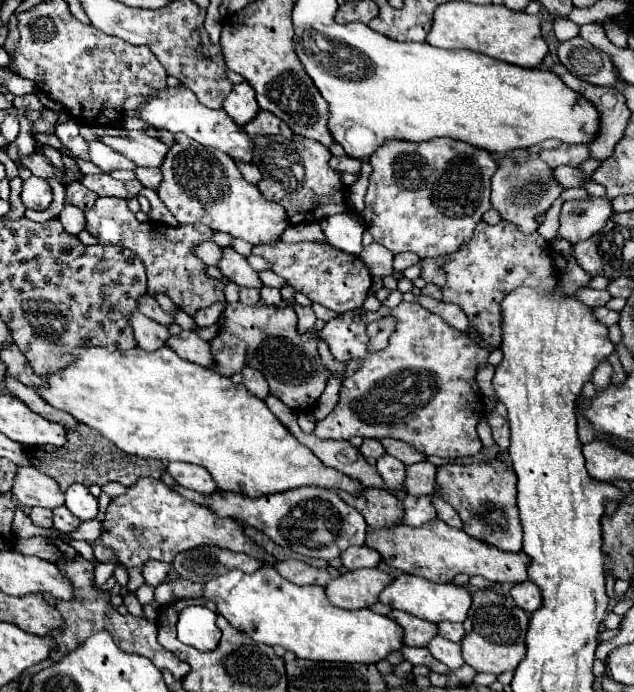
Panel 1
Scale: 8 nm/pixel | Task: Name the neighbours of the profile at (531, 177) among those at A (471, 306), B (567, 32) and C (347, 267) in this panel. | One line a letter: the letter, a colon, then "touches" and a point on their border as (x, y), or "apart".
A: touches (518, 226)
B: apart
C: apart

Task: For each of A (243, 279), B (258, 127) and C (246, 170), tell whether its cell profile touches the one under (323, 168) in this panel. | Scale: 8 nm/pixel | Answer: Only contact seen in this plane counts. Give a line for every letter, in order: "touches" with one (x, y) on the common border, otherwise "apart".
A: apart
B: touches (265, 134)
C: touches (258, 170)

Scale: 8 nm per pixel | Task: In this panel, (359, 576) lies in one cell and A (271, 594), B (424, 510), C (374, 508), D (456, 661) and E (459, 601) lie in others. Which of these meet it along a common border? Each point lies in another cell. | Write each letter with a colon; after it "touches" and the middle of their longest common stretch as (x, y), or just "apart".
A: touches (339, 606)
B: apart
C: apart
D: apart
E: touches (383, 588)

